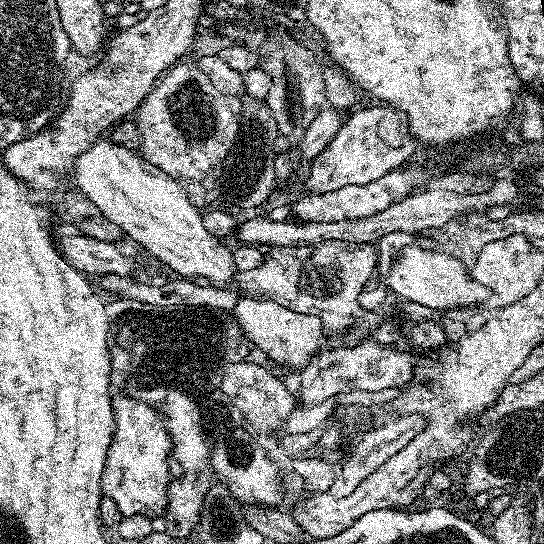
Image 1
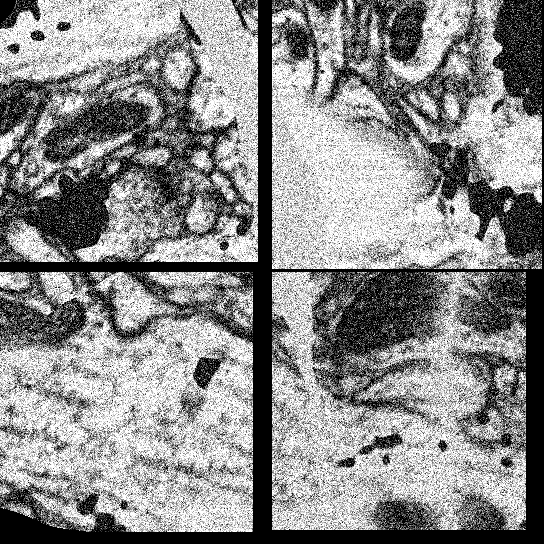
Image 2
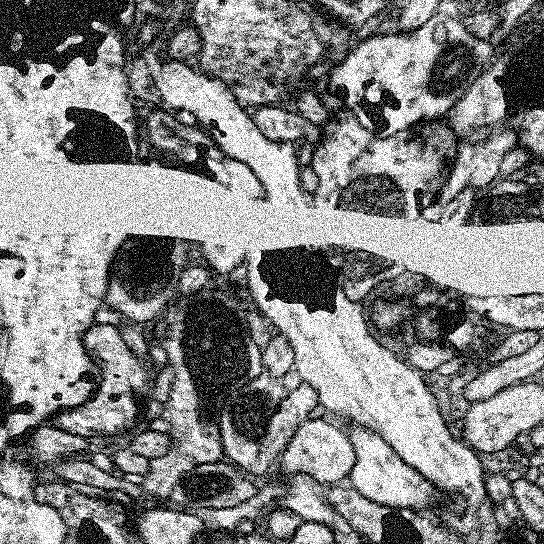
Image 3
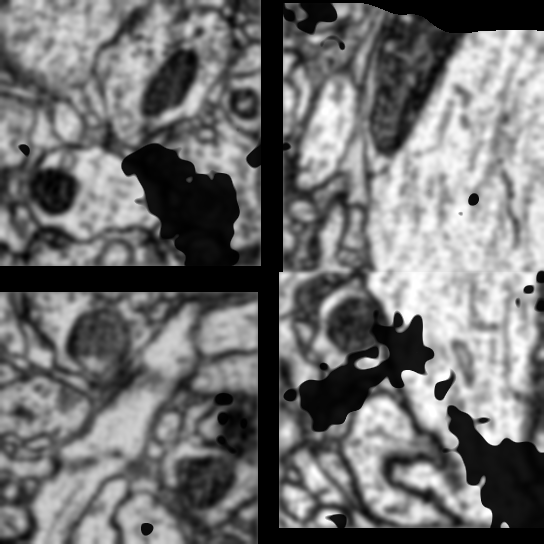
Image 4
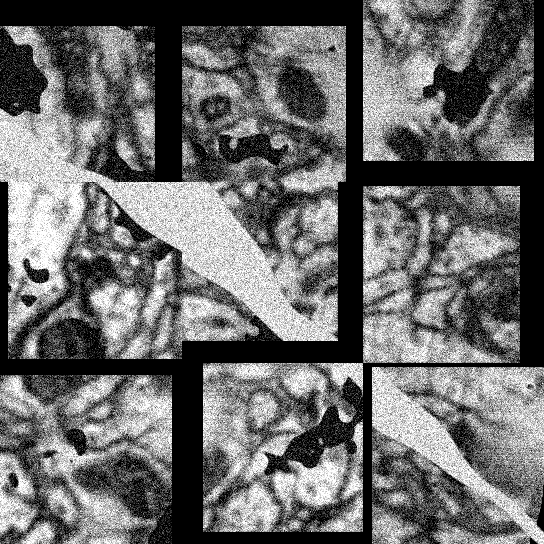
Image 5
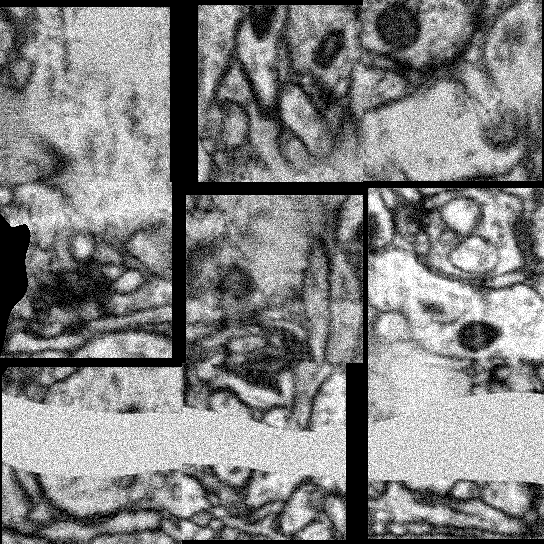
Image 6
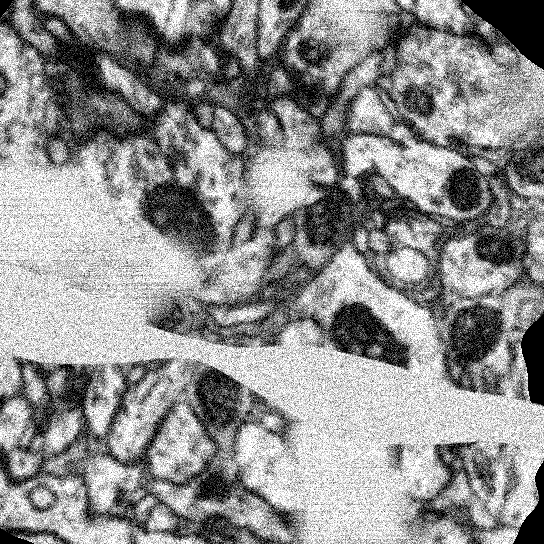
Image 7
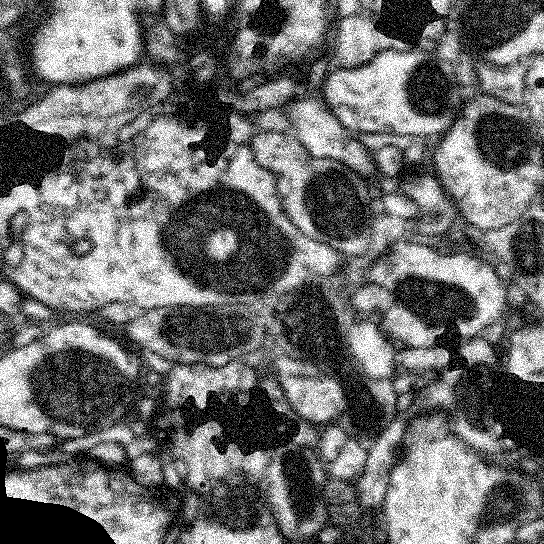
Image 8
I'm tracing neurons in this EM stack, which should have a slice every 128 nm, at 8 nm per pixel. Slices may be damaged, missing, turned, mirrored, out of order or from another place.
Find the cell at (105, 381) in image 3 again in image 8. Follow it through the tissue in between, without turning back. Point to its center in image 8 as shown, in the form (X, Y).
(75, 383)

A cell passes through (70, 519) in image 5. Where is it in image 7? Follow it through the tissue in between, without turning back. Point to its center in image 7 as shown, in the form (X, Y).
(105, 394)

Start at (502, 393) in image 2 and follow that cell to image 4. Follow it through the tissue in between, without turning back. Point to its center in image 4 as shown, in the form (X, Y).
(297, 502)

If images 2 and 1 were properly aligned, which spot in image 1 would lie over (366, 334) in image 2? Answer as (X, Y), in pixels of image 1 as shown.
(149, 340)

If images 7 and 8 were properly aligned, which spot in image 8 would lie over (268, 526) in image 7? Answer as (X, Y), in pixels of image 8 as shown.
(416, 419)

